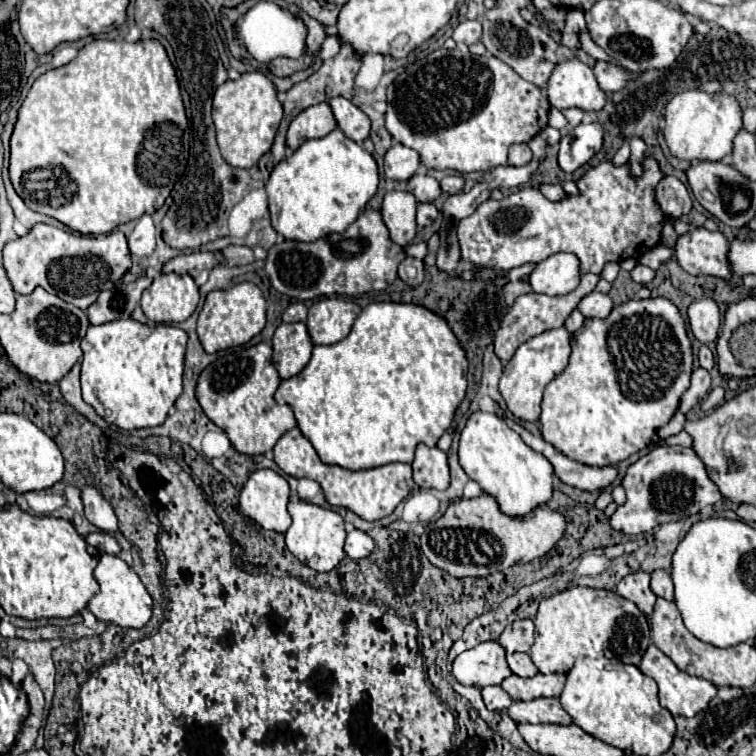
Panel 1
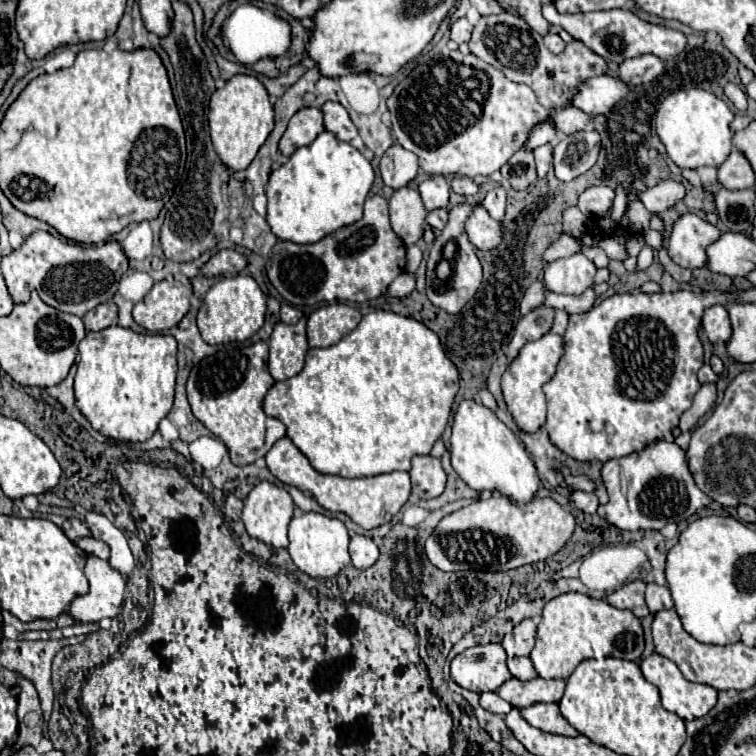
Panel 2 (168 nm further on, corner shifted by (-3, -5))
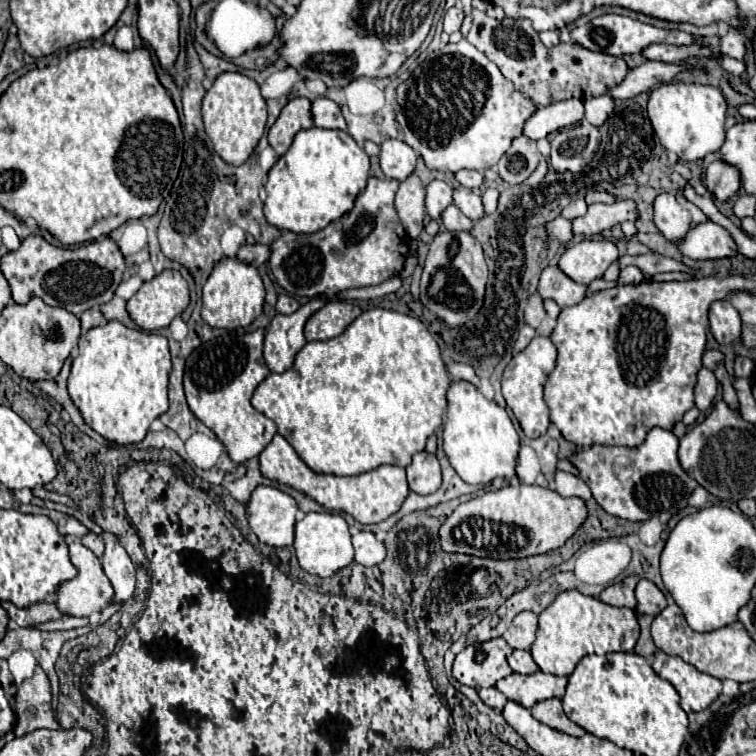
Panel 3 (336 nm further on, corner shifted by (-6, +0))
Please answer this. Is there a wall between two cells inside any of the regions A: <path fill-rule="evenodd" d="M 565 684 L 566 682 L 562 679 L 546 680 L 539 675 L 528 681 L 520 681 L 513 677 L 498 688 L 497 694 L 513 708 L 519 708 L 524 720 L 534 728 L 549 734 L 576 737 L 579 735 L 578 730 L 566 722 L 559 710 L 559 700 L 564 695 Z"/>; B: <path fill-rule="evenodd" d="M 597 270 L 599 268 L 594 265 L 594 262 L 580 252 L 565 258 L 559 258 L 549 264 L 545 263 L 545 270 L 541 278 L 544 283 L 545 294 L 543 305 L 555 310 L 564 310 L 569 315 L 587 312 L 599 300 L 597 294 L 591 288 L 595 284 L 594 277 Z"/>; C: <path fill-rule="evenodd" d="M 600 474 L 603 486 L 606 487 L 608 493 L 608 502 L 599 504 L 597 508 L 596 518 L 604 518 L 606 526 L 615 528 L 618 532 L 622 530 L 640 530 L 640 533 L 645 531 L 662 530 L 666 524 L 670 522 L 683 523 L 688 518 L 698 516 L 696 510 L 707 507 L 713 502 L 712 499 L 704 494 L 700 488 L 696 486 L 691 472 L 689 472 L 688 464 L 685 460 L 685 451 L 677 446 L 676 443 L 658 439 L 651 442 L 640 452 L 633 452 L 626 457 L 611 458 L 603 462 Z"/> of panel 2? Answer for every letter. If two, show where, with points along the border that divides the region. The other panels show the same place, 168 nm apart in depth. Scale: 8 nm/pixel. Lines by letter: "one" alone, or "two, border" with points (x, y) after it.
A: two, border (558, 703), (536, 702), (520, 709)
B: two, border (544, 285), (551, 291), (564, 294), (579, 294), (590, 287)
C: one

